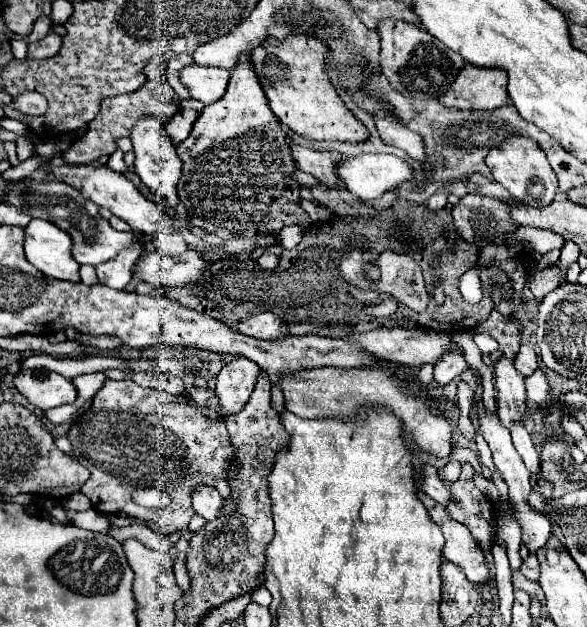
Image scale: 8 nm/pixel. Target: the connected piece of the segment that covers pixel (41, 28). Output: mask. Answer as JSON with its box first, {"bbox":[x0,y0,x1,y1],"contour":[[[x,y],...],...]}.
{"bbox":[21,17,51,43],"contour":[[[41,17],[41,19],[35,23],[33,33],[31,33],[29,37],[21,37],[21,39],[25,39],[27,43],[33,43],[33,41],[39,41],[39,39],[47,37],[49,31],[51,31],[51,19],[49,19],[49,17]]]}

